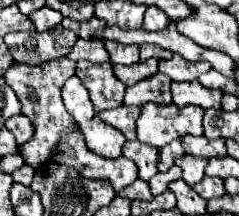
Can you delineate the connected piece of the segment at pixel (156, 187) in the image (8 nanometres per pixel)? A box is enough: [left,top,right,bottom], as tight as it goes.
[149,167,181,195]

